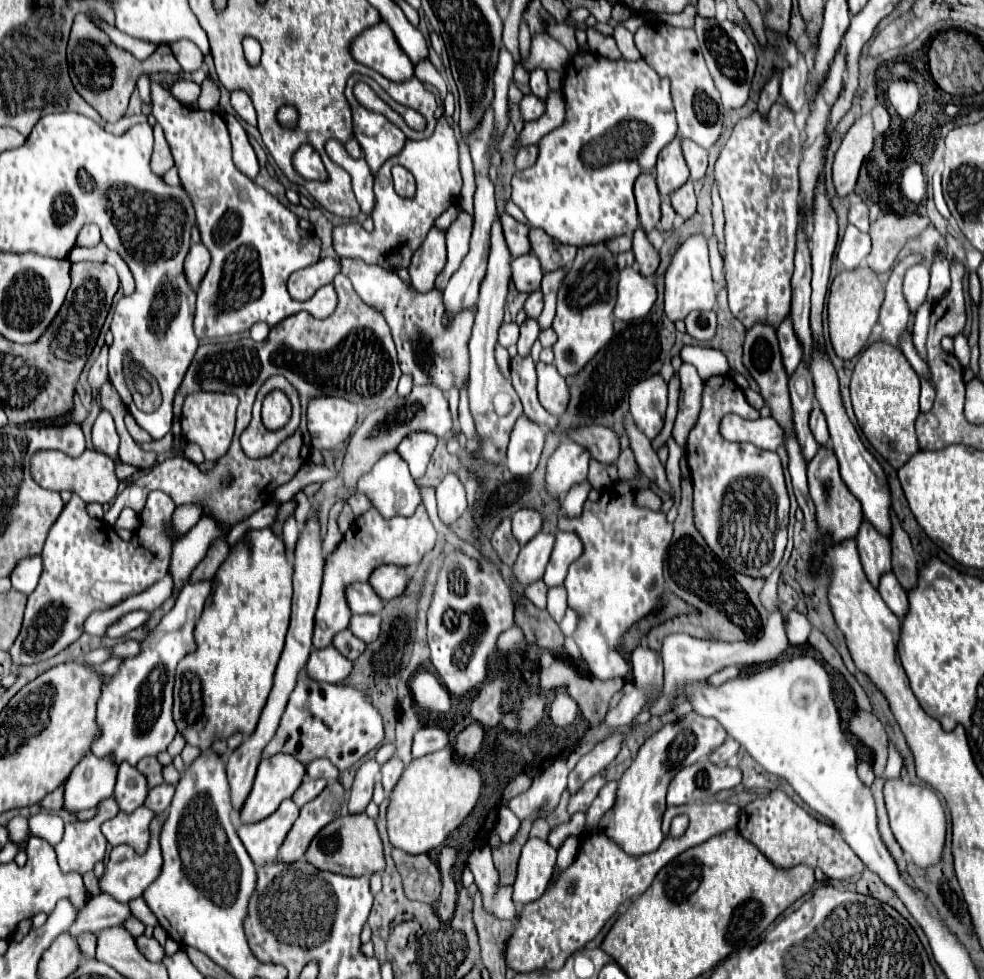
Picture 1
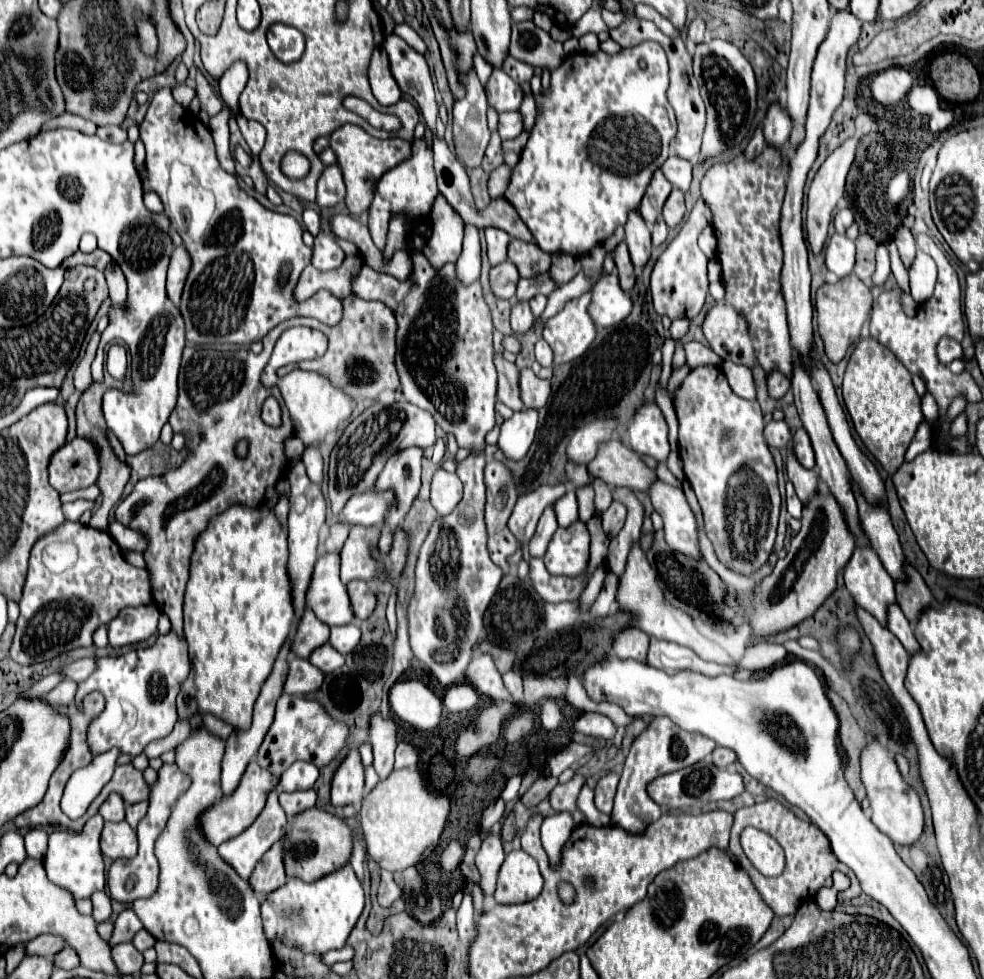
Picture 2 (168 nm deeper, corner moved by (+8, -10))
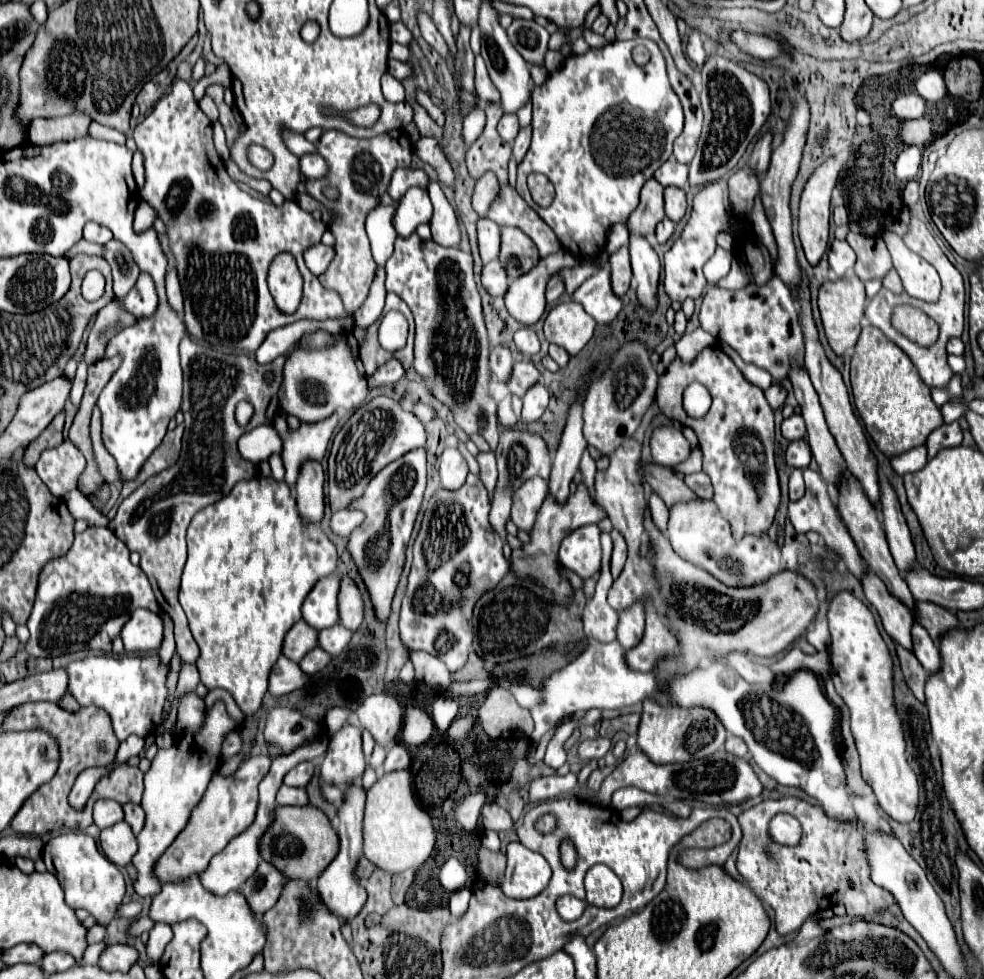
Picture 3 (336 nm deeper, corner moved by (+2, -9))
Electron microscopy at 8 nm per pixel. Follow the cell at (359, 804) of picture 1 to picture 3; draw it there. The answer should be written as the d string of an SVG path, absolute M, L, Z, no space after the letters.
M345 725L331 741L321 765L321 779L329 785L357 785L365 771L365 757L361 749L361 731L353 725Z

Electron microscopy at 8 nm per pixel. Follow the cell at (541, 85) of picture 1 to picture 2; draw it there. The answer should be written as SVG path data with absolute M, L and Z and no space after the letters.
M529 94L529 96L525 96L523 98L523 104L521 104L521 108L519 108L519 112L521 112L521 116L523 116L523 130L531 130L533 128L533 124L535 124L535 100L533 100L533 96Z

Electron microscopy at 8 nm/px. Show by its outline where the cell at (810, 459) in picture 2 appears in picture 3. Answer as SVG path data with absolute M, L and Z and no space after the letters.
M797 439L797 441L791 441L789 447L787 447L787 463L791 467L799 467L799 469L805 469L809 467L813 459L813 453L811 453L811 447L805 439Z

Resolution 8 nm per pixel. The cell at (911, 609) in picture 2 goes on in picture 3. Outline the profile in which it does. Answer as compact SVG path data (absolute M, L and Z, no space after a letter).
M915 601L913 607L915 607L913 613L915 613L917 623L927 629L933 641L937 641L941 633L957 627L957 617L945 607L933 605L929 601Z

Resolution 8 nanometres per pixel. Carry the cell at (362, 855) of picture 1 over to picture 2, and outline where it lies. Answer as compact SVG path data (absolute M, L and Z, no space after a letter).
M309 808L289 820L283 842L283 866L287 876L301 878L305 882L315 882L325 874L345 866L351 858L351 830L343 818L323 812L319 808Z

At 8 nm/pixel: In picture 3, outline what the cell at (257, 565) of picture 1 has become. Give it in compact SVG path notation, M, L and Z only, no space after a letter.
M263 477L241 481L229 497L201 509L187 529L187 545L189 557L181 579L179 601L201 649L195 663L201 683L209 691L229 691L239 709L251 717L263 705L269 673L283 653L285 633L301 619L301 603L309 589L337 567L337 547L317 525L301 525L293 493L285 481L277 483Z

